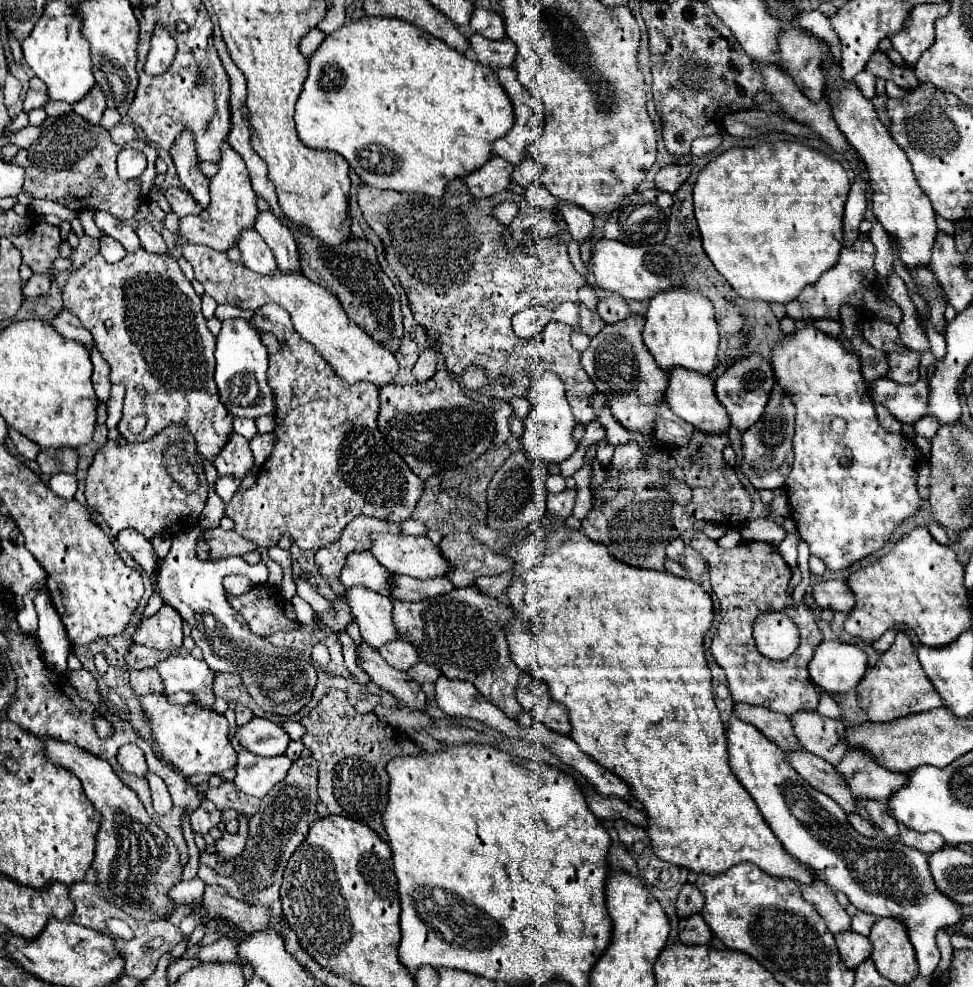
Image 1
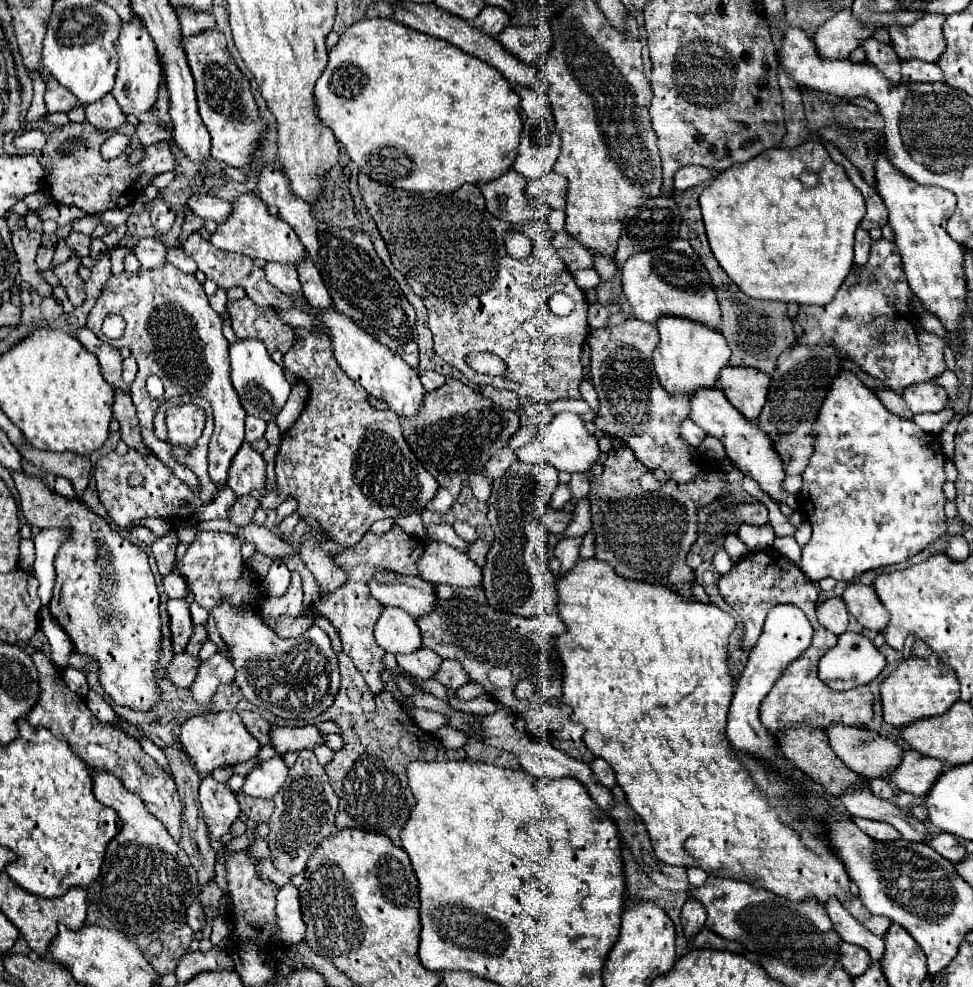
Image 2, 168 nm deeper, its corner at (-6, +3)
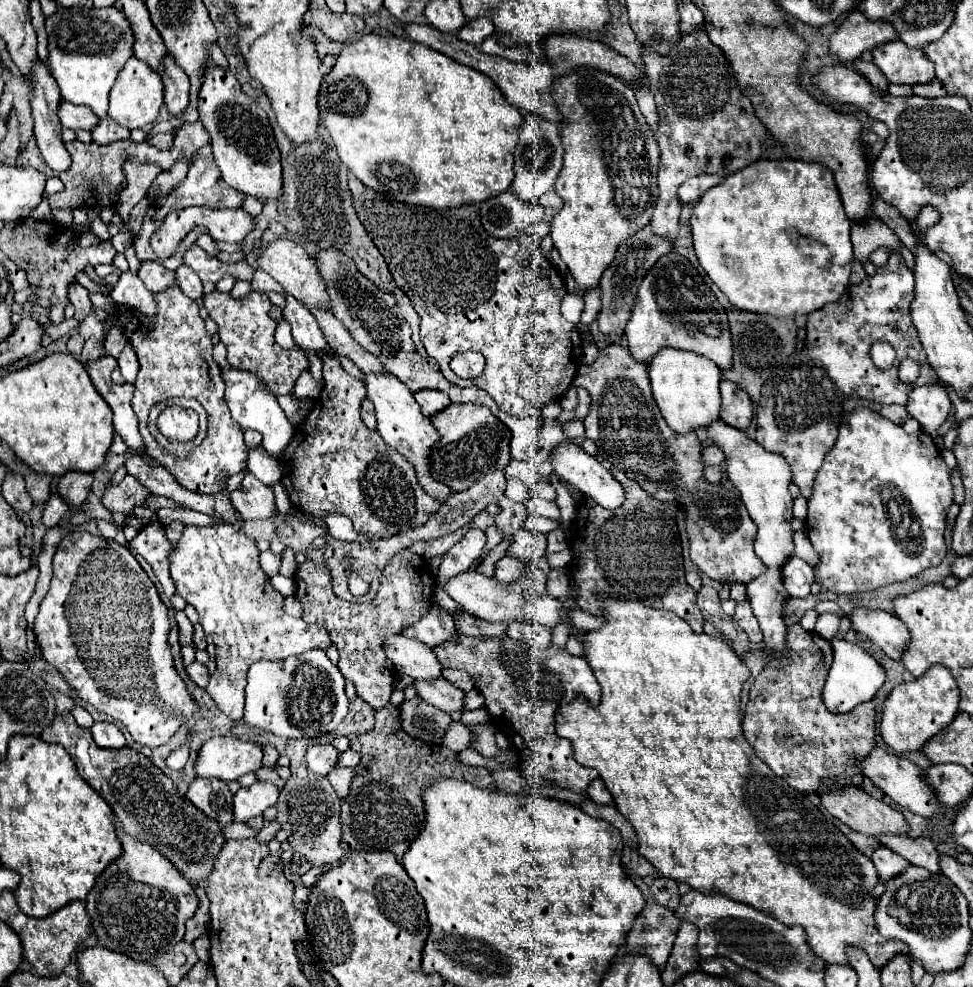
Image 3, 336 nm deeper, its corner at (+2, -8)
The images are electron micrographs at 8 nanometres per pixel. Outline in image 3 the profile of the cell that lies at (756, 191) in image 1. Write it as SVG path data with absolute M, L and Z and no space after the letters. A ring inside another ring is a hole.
M792 158L758 160L750 166L746 166L744 170L734 172L722 184L712 186L710 190L706 190L706 194L694 206L690 224L692 224L694 250L696 250L696 256L700 260L700 266L706 270L706 274L712 278L712 282L726 294L730 304L738 310L748 310L748 312L756 312L756 314L770 314L770 316L782 316L782 318L784 316L796 316L796 314L808 314L808 312L820 310L822 306L838 300L842 290L848 286L850 264L852 264L852 242L850 242L850 224L852 222L848 220L848 216L844 212L840 192L834 184L834 176L830 174L830 170L826 170L824 166L818 166L816 162L804 162L804 160L792 160Z

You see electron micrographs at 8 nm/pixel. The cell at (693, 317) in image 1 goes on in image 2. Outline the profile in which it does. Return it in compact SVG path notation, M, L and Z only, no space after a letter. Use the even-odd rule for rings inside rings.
M662 317L658 323L660 343L654 351L654 371L662 387L670 395L692 395L698 389L712 389L718 381L720 369L728 365L730 347L718 331L710 331L700 323L680 317Z

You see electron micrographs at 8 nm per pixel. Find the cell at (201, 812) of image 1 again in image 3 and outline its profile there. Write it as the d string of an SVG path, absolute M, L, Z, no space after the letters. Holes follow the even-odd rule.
M196 778L186 798L208 818L216 820L222 828L234 820L232 816L232 792L228 790L226 782L222 780L208 780L208 778Z

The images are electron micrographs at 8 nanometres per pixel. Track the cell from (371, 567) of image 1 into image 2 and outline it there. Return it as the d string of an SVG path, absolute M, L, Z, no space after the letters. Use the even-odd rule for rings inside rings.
M390 571L378 573L378 577L370 583L370 591L382 605L404 609L414 619L430 615L438 601L434 583Z

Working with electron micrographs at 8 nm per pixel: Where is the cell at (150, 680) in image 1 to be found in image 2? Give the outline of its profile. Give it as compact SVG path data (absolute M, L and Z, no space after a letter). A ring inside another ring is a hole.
M188 653L174 655L174 661L168 667L168 677L176 687L190 687L194 683L194 675L198 675L200 657L192 657Z

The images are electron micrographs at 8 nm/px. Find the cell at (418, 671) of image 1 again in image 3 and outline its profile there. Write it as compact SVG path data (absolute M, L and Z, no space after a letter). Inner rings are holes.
M442 670L442 676L444 676L450 684L454 684L456 688L460 688L460 690L464 690L464 692L468 692L468 690L474 688L474 680L472 680L464 670Z

